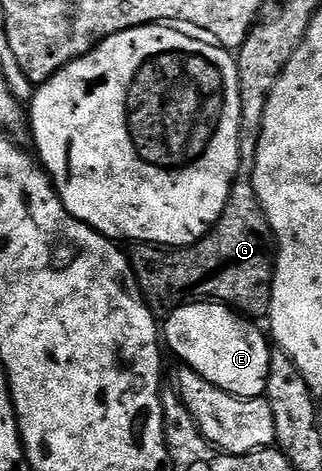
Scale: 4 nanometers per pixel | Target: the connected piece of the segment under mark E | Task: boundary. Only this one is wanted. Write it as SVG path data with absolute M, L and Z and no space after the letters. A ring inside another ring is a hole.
M189 302L181 304L173 312L167 313L162 324L162 340L174 355L180 359L181 365L193 368L206 382L218 386L218 390L229 392L239 400L258 400L263 397L266 390L266 378L268 377L269 362L273 349L268 348L270 340L255 328L251 319L245 318L241 313L231 309L226 304L215 302Z

